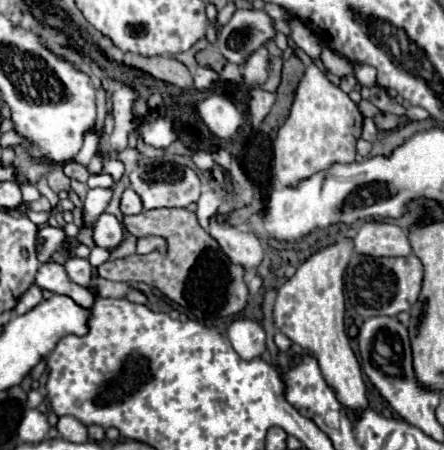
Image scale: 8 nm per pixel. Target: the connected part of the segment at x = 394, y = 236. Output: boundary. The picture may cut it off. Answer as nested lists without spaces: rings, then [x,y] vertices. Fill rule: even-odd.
[[[368,220],[360,226],[354,238],[354,250],[368,256],[410,256],[412,246],[406,232],[380,220]]]

